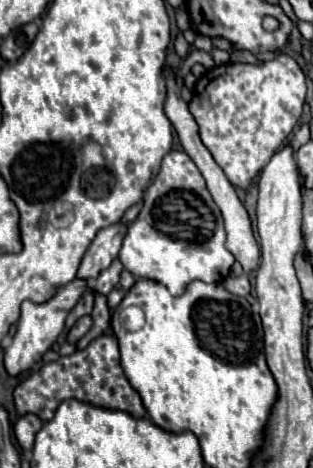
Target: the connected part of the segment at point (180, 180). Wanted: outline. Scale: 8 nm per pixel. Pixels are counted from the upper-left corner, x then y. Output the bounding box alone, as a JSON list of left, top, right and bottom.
[119,152,235,296]

